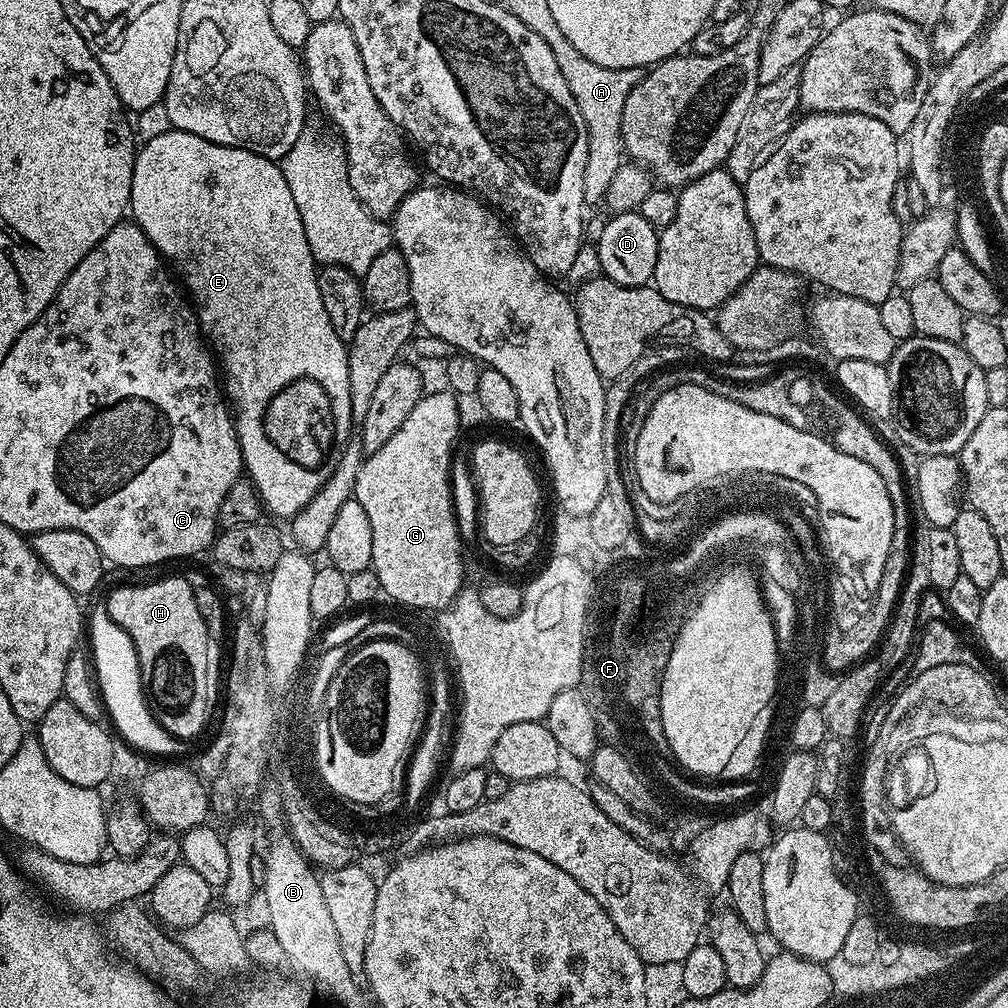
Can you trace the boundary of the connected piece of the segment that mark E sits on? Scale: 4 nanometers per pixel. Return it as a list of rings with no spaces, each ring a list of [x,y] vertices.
[[[173,130],[166,134],[158,134],[158,138],[150,138],[139,145],[134,162],[130,198],[132,199],[131,219],[144,231],[146,238],[150,238],[150,242],[160,251],[160,255],[171,265],[174,272],[174,267],[176,267],[175,275],[179,277],[182,284],[182,279],[184,279],[183,287],[195,307],[200,331],[205,341],[214,349],[222,365],[226,392],[230,397],[231,407],[234,409],[236,437],[242,450],[244,472],[247,479],[251,480],[255,486],[257,494],[260,495],[263,511],[267,515],[269,512],[272,516],[285,516],[285,518],[297,516],[302,506],[306,506],[306,502],[310,502],[310,498],[318,494],[318,490],[328,481],[330,474],[334,474],[344,448],[353,435],[354,421],[350,402],[348,345],[345,340],[338,338],[334,326],[330,326],[330,318],[326,318],[326,306],[322,306],[322,294],[318,294],[318,278],[316,277],[318,263],[311,254],[298,205],[294,202],[293,195],[290,194],[289,185],[283,177],[283,170],[280,169],[277,161],[268,160],[265,156],[259,156],[245,148],[222,146],[206,138],[198,138],[198,134]]]

